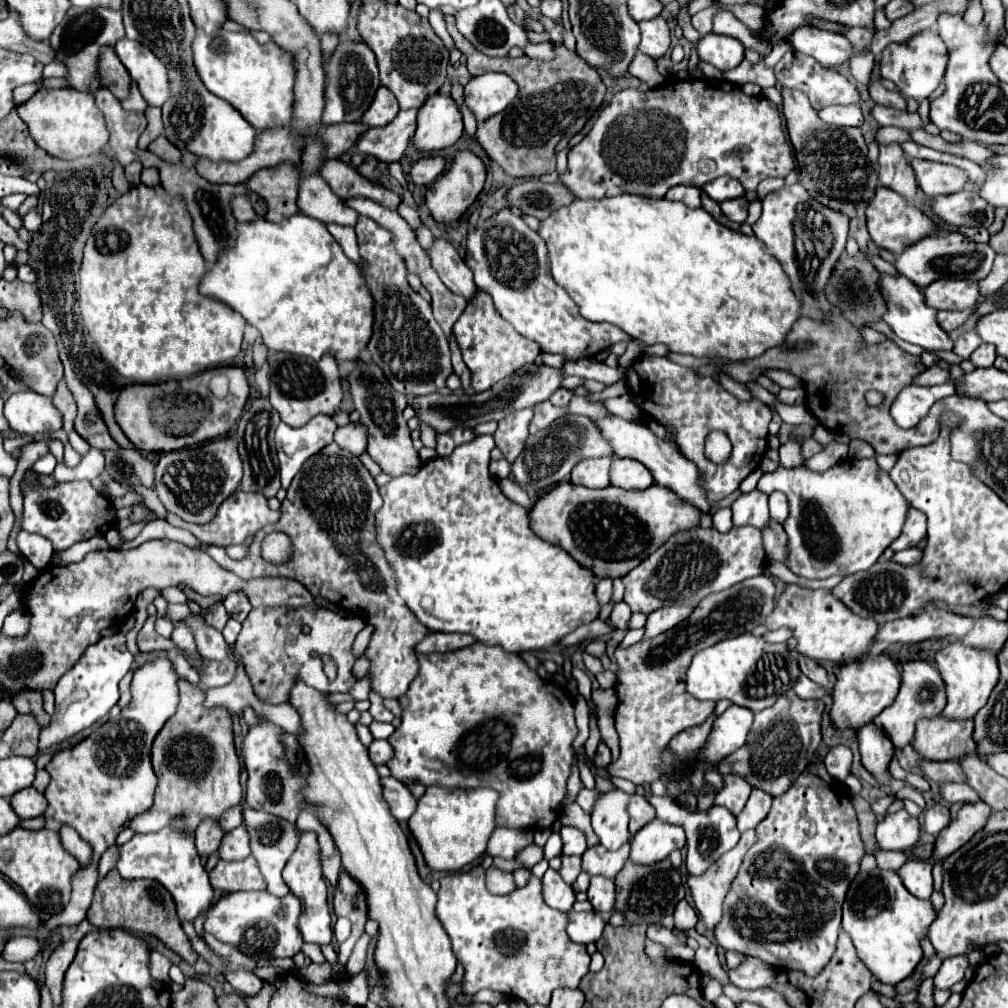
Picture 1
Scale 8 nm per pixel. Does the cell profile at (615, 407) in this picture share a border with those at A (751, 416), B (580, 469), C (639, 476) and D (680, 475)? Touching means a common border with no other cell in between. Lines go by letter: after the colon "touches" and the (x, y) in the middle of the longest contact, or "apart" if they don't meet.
A: touches (635, 402)
B: apart
C: apart
D: touches (622, 417)

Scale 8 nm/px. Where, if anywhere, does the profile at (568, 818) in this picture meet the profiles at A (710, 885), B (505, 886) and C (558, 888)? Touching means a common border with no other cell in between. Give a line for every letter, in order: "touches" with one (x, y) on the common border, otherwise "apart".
A: apart
B: apart
C: apart

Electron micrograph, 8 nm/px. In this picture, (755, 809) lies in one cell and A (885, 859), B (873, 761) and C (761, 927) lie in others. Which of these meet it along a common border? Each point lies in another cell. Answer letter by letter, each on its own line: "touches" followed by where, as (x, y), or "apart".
A: apart
B: apart
C: touches (766, 815)

